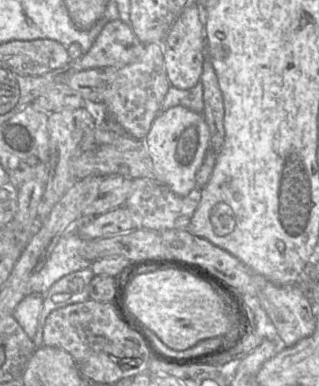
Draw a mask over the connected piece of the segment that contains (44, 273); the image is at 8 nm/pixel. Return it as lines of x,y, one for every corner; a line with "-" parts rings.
79,223
73,226
70,230
68,230
58,241
54,249
52,250
51,254
49,255
45,265
42,269
33,275
30,279
30,293
37,293
37,294
45,294
48,292
50,287
58,281
60,278
75,272
81,269
87,268
91,266
92,262
84,259
79,250
84,244
85,241
83,240
78,234
78,226

